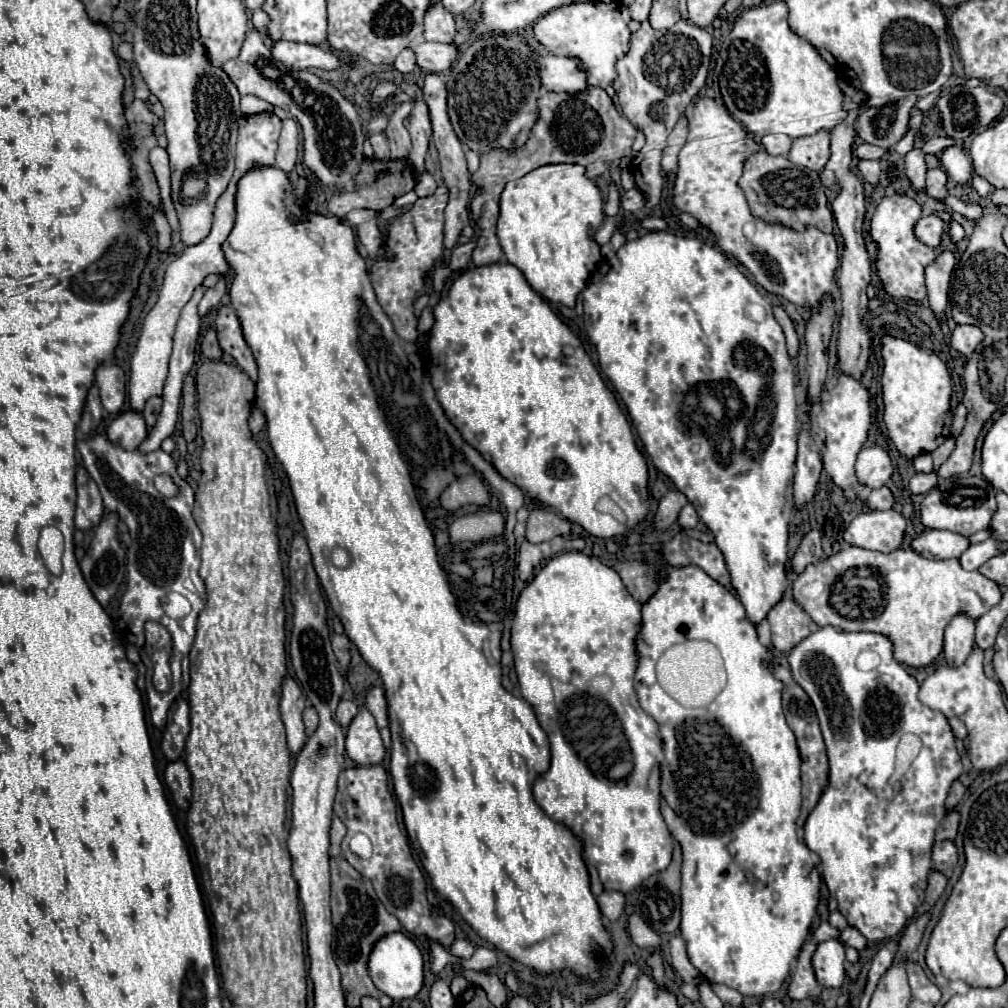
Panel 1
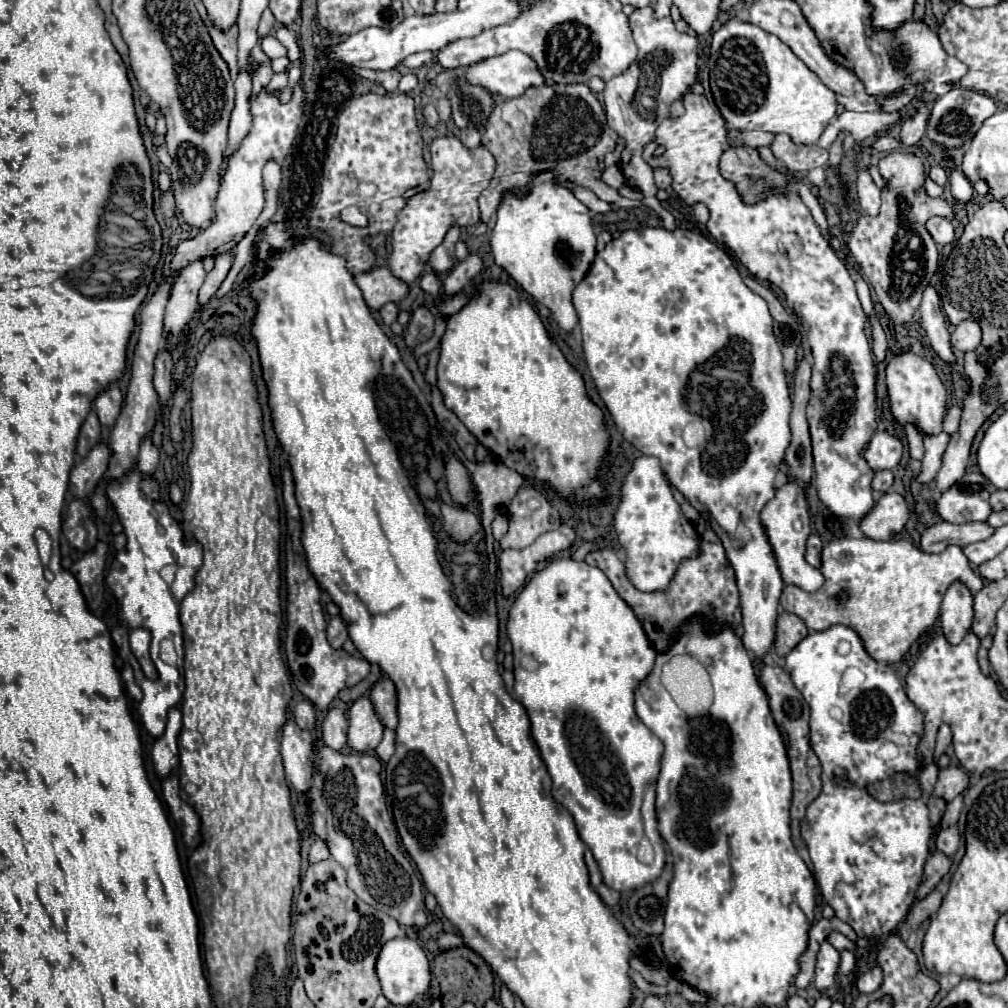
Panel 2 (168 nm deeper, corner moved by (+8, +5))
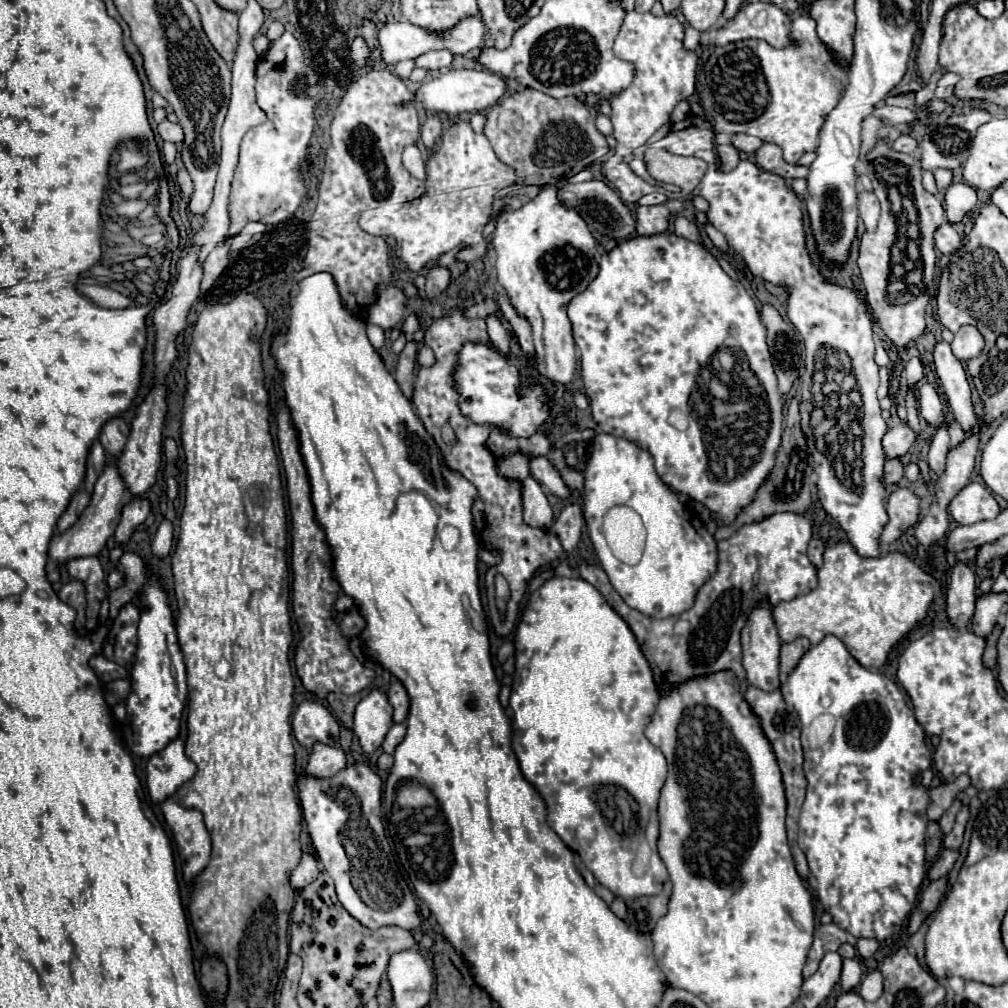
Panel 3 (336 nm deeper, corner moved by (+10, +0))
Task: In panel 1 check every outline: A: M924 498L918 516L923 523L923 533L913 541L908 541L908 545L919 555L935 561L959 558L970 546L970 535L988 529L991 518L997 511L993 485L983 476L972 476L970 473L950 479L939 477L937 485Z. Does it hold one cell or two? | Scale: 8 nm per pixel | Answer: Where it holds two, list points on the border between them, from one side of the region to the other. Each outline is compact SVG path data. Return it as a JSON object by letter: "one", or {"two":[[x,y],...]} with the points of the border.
{"A":{"two":[[923,529],[952,530],[967,538]]}}

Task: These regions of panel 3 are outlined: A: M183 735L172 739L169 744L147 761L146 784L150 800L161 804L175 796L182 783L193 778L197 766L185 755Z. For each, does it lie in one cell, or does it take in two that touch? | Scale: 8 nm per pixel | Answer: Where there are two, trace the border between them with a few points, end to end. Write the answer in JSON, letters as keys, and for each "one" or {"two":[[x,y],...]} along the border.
{"A":"one"}

